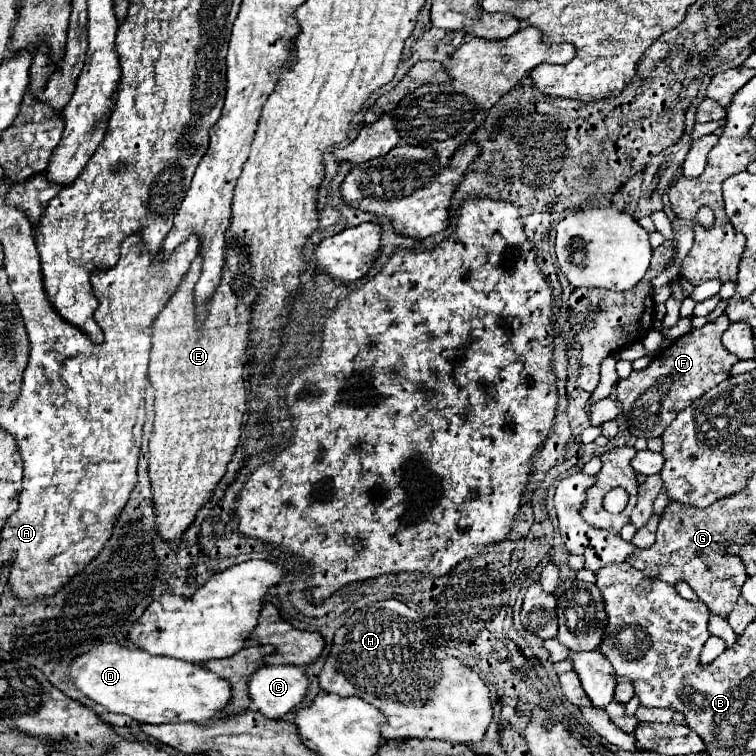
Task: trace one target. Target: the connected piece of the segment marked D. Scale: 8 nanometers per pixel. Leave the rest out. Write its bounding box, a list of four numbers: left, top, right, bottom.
[70,642,230,724]

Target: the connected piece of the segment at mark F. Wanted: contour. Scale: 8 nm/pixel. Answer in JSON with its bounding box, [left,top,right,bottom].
[616,314,738,438]

